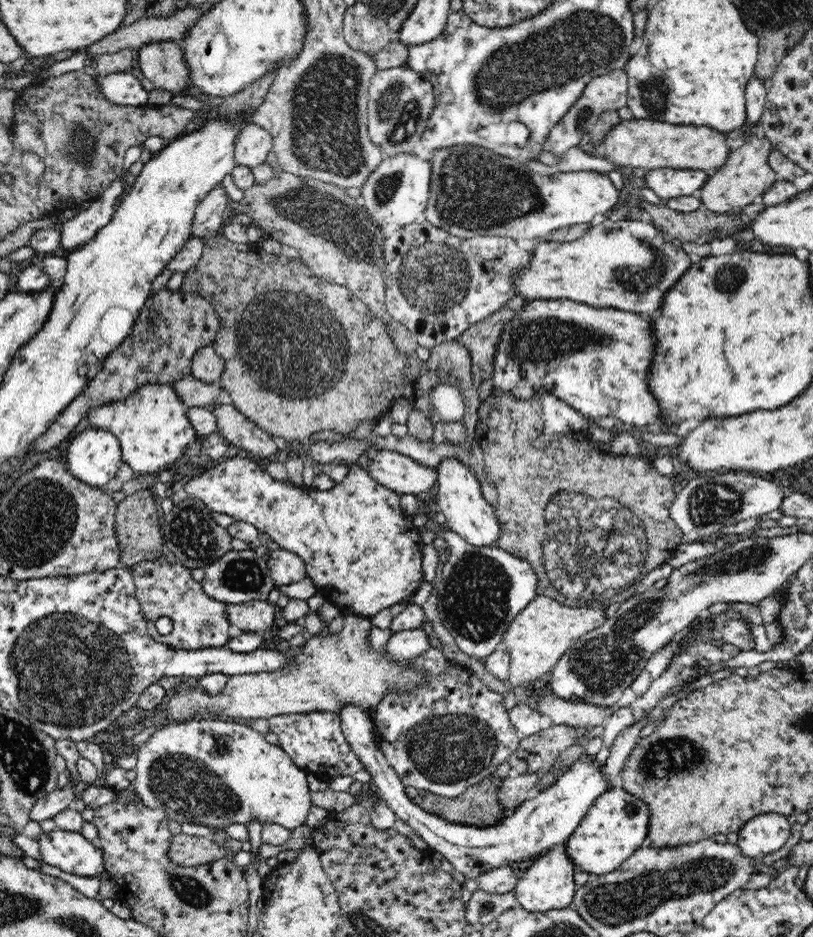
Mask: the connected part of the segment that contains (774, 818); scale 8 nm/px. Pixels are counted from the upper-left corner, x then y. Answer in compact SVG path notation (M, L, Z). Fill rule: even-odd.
M762 812L752 816L738 830L737 846L743 856L761 860L764 856L780 850L790 838L790 822L776 812Z

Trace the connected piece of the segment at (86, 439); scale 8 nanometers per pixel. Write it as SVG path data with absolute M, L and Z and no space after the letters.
M102 429L81 431L67 447L66 464L69 472L93 487L102 487L112 480L122 462L118 439Z

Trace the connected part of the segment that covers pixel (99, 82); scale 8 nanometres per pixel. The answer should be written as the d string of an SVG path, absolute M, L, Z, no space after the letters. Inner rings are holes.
M127 71L112 72L106 76L94 76L94 85L100 93L113 103L142 106L147 104L148 91L138 78Z

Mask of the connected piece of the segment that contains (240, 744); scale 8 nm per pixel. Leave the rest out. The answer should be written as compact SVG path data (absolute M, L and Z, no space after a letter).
M204 719L170 724L154 731L137 753L136 778L131 787L148 808L160 809L168 820L222 830L231 824L274 823L284 828L302 827L312 808L307 772L296 766L284 750L269 744L249 723Z

